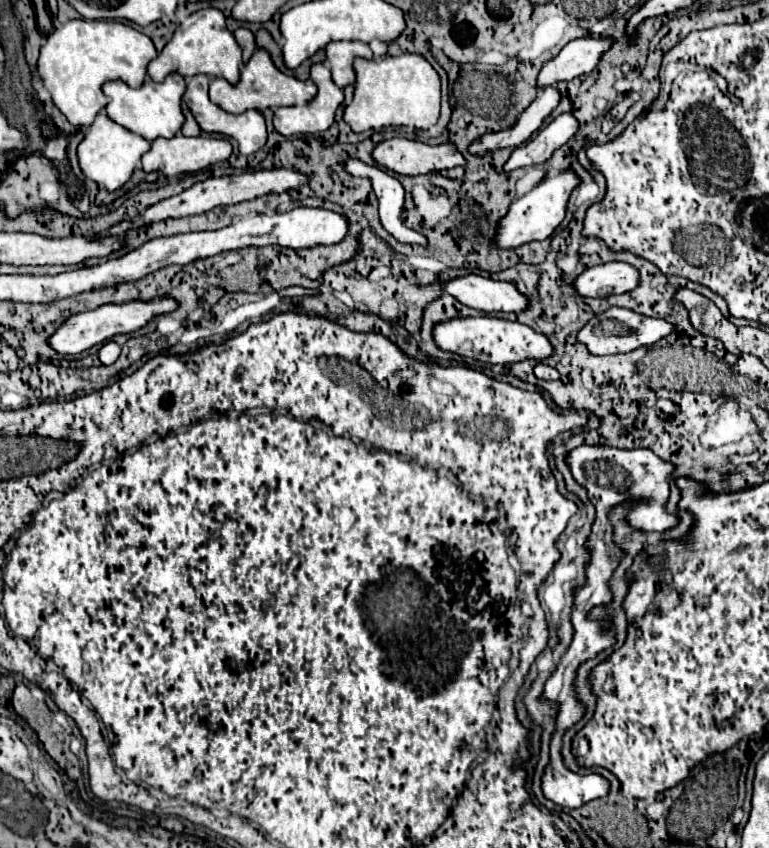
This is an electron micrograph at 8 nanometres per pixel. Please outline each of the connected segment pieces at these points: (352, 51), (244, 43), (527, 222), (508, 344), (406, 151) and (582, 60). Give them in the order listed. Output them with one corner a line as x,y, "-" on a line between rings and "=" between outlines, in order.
330,42
326,46
326,60
332,72
332,80
338,88
354,84
352,62
356,56
372,60
372,50
364,42
=
238,28
238,30
234,32
234,38
236,38
238,46
242,48
242,60
244,60
244,62
248,62
248,60
250,60
250,56
252,56
252,52
256,50
254,34
252,34
248,28
=
570,170
560,172
556,176
550,176
550,178
544,178
528,194
520,196
518,200
514,200
510,204
508,212
498,222
496,236
494,236
494,244
498,248
502,248
502,250
510,250
510,248
518,248
522,244
528,244
532,240
546,240
548,236
552,236
552,232
564,220
566,202
568,202
568,196
570,196
570,192
572,192
572,188
576,184
578,184
578,178
=
468,316
468,318
452,318
444,322
436,322
432,334
440,350
468,356
484,364
512,364
526,358
542,360
552,354
552,346
544,334
538,334
520,322
510,322
492,316
478,316
478,318
=
390,138
376,144
372,158
386,170
404,176
420,176
464,164
464,156
456,150
454,144
430,146
406,138
=
582,38
568,42
556,58
546,62
536,78
536,88
544,90
558,82
568,82
580,74
594,70
602,52
610,48
610,40
594,40

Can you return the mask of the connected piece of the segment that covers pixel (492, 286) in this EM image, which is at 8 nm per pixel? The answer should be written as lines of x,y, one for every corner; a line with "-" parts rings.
466,274
442,282
442,290
458,302
482,312
520,312
526,306
524,296
514,284
496,282
478,274

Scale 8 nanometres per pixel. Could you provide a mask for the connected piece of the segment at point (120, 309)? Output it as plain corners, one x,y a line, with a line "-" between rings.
160,298
154,302
126,302
126,304
104,304
90,312
80,312
70,316
50,338
50,346
60,354
80,354
96,344
102,344
110,340
116,334
130,334
142,328
148,320
152,320
156,314
166,314
176,308
176,302
172,298

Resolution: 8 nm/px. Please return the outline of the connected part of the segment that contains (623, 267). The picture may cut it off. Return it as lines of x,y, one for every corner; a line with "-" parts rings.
608,262
584,270
574,280
574,290
586,298
624,294
638,284
638,270
624,262

